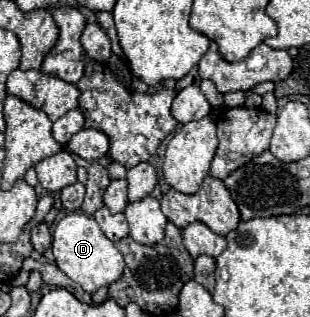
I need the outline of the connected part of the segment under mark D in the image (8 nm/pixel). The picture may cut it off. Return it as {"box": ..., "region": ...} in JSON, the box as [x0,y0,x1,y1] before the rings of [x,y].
{"box":[53,211,125,293],"region":[[[81,211],[67,213],[55,225],[55,229],[53,229],[53,255],[55,255],[57,267],[61,271],[65,271],[87,293],[95,293],[99,287],[115,283],[125,269],[123,255],[117,251],[117,247],[101,233],[95,219],[91,215],[81,213]]]}

